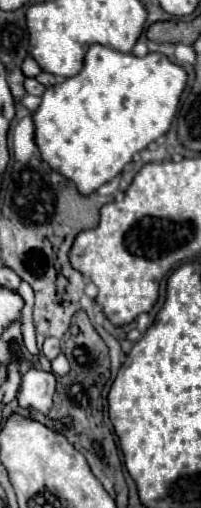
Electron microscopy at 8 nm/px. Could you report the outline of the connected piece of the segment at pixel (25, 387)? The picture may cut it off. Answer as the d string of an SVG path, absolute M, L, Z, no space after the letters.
M32 367L24 377L18 391L18 405L22 409L36 409L48 415L52 407L52 397L56 391L56 377L42 369Z

